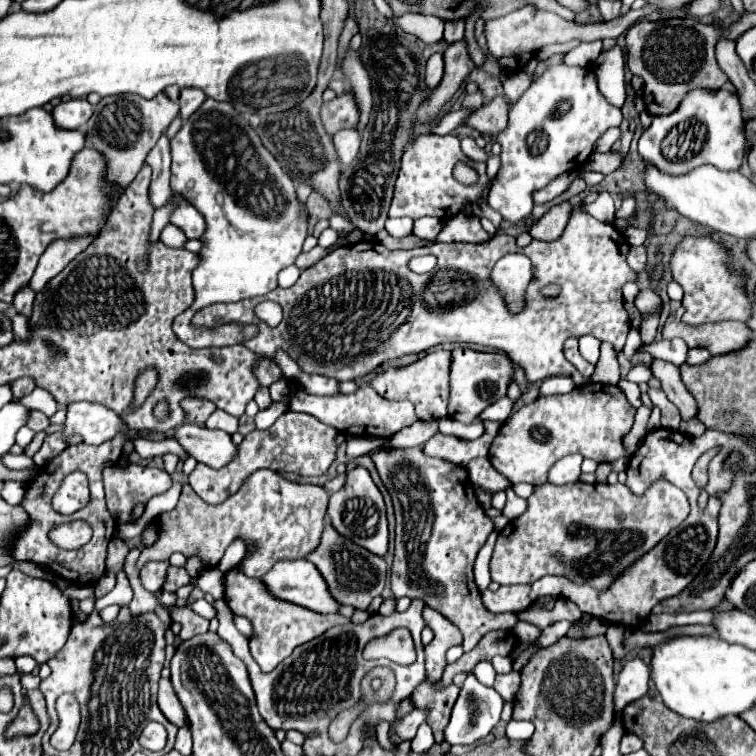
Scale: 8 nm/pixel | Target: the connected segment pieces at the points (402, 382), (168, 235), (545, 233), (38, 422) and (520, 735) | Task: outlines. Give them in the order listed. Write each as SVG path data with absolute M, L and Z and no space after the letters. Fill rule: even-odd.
M435 350L431 354L425 354L417 362L409 366L387 366L381 374L377 374L369 386L381 394L387 400L409 400L415 404L415 412L421 420L439 420L447 416L447 388L449 388L449 376L447 368L451 364L449 350Z
M167 224L165 228L163 228L163 232L161 232L161 242L165 244L165 246L171 246L171 248L181 248L183 244L185 244L185 236L183 236L183 232L179 232L177 228L173 228L173 224Z
M563 202L563 204L553 206L541 220L537 220L537 222L529 228L529 234L531 234L535 240L543 240L543 242L553 242L553 240L557 240L557 238L563 234L565 226L567 226L569 210L571 210L571 204L569 204L569 202Z
M33 410L33 412L29 414L29 422L27 422L27 426L29 426L33 432L41 432L41 430L45 430L45 428L49 426L49 418L47 418L43 412Z
M511 720L507 724L505 734L507 734L509 740L529 740L531 734L533 734L533 724L531 722L515 722L515 720Z

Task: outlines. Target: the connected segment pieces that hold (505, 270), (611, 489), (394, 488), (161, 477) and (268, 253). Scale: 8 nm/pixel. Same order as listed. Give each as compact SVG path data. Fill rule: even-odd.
M507 254L495 264L490 277L509 314L519 314L525 306L525 290L532 279L531 260L523 254Z
M657 480L653 482L643 496L633 496L631 490L627 486L621 486L619 482L617 484L585 484L585 482L571 482L571 484L563 484L563 486L555 486L555 484L539 484L535 486L535 492L531 494L531 498L527 500L529 506L527 506L527 512L521 514L517 520L509 522L501 532L499 532L499 538L497 538L497 544L495 544L495 552L493 552L493 558L491 558L491 580L497 582L497 584L531 584L547 574L555 574L555 576L567 576L569 580L575 580L579 584L591 584L595 588L607 588L611 586L611 580L615 580L615 576L619 576L619 572L623 572L623 568L627 568L627 564L633 564L639 556L647 554L651 550L651 546L655 546L663 536L667 536L667 532L671 532L675 526L679 526L687 514L689 514L689 500L687 496L675 488L671 482L667 480Z
M423 446L389 448L369 456L381 476L381 482L391 494L397 518L395 560L391 566L393 596L421 598L429 608L449 618L463 634L465 652L471 652L483 634L493 628L511 630L517 624L517 616L487 612L473 580L477 552L495 526L477 502L467 468L443 458L427 456L423 454ZM431 508L433 524L429 534Z
M129 464L127 468L109 466L103 472L103 480L105 480L105 494L107 494L107 510L119 524L135 522L137 518L133 516L133 508L137 504L147 504L149 498L165 494L171 488L171 476L165 470L139 466L139 464Z
M207 98L203 108L191 116L183 128L171 140L171 188L173 192L185 196L205 218L207 230L199 238L203 248L199 250L201 262L193 270L193 290L195 302L193 306L179 314L173 322L173 332L181 342L189 348L205 348L205 346L229 346L239 344L243 340L253 338L257 334L257 326L251 325L223 325L215 328L215 332L203 332L203 328L191 328L191 316L215 302L239 302L243 298L263 296L277 286L279 270L291 266L295 256L301 254L301 246L307 238L307 210L299 204L295 184L289 174L283 172L275 156L261 144L255 130L249 122L227 102L217 102Z

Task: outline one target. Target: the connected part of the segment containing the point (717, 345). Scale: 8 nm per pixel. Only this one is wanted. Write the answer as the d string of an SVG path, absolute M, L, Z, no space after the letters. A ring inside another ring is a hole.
M669 322L663 328L663 338L683 338L689 348L705 348L713 356L739 350L753 332L743 322L713 322L701 326L689 326L683 322Z

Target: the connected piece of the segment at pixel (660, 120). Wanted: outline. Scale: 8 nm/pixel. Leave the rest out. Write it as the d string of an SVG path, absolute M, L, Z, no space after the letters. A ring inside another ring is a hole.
M703 88L689 90L675 112L667 116L655 116L653 124L639 138L639 154L645 158L645 162L651 160L651 164L671 174L691 172L691 168L697 168L703 164L711 164L721 170L739 170L743 152L745 152L745 130L743 130L743 118L741 118L741 104L733 92L725 92L725 90L703 90ZM673 134L675 134L675 152L667 152L663 146L667 140L673 138Z

